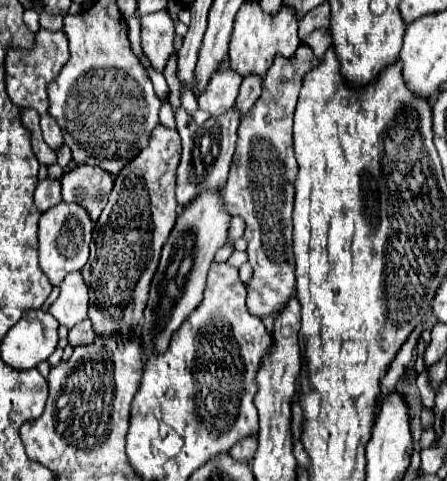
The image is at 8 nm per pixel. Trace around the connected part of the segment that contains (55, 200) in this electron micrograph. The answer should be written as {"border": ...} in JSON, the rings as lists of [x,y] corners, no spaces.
{"border":[[[41,180],[35,190],[35,206],[39,212],[45,212],[47,208],[53,208],[61,202],[61,182],[59,180]]]}

